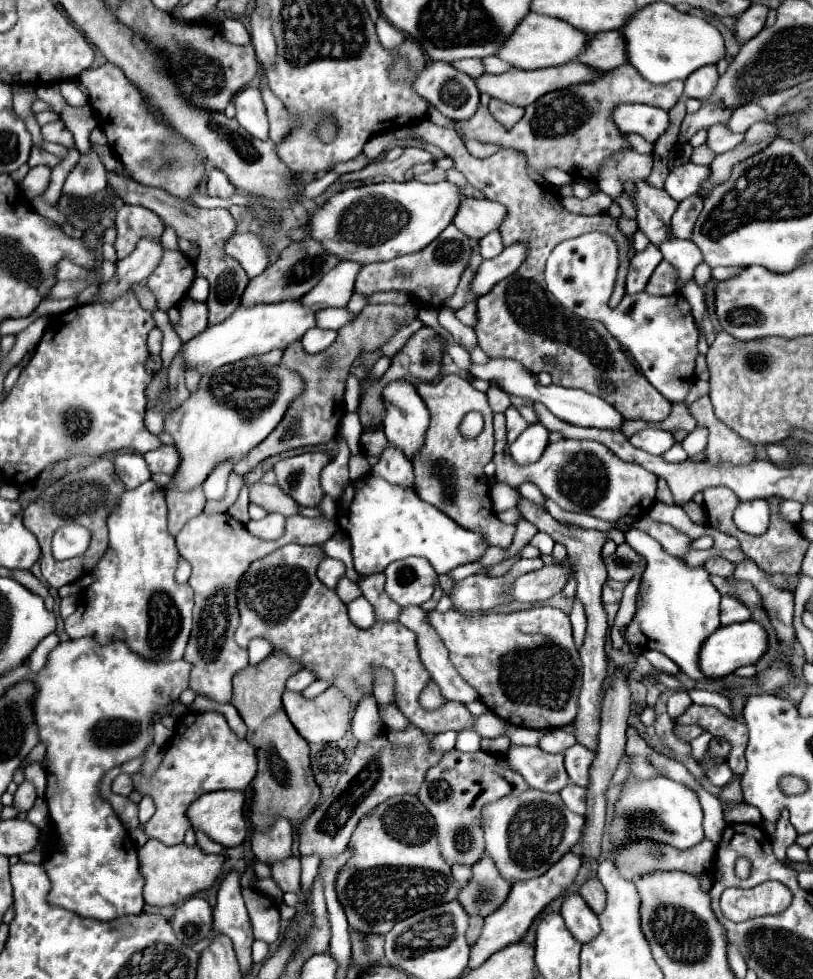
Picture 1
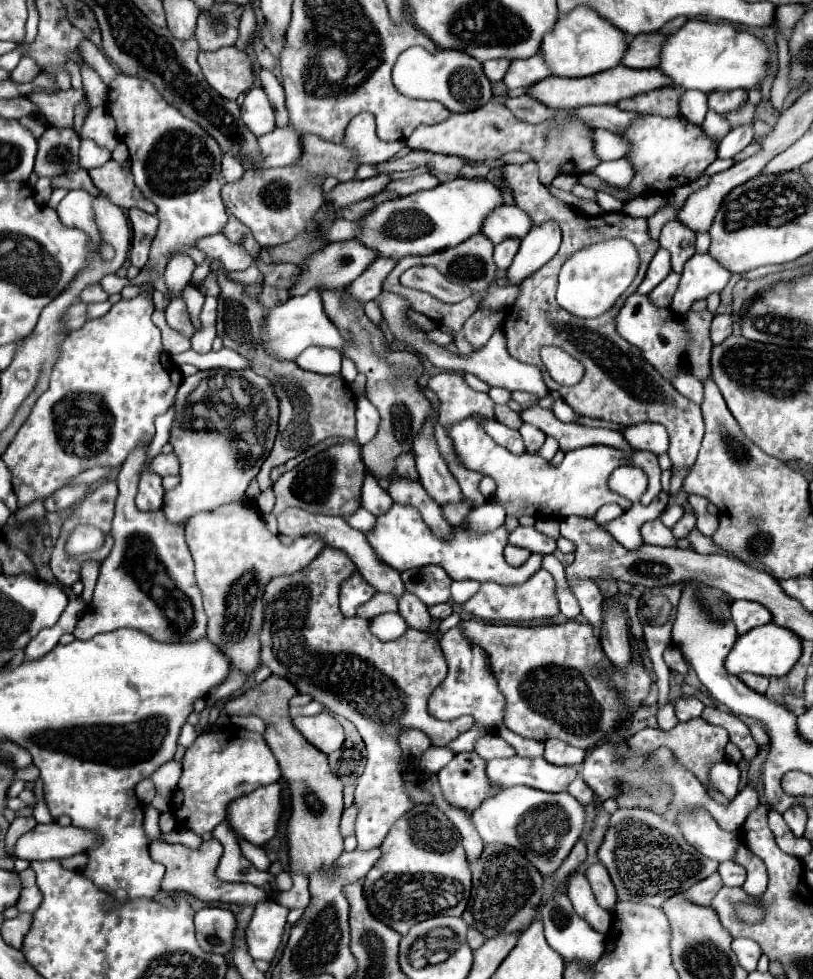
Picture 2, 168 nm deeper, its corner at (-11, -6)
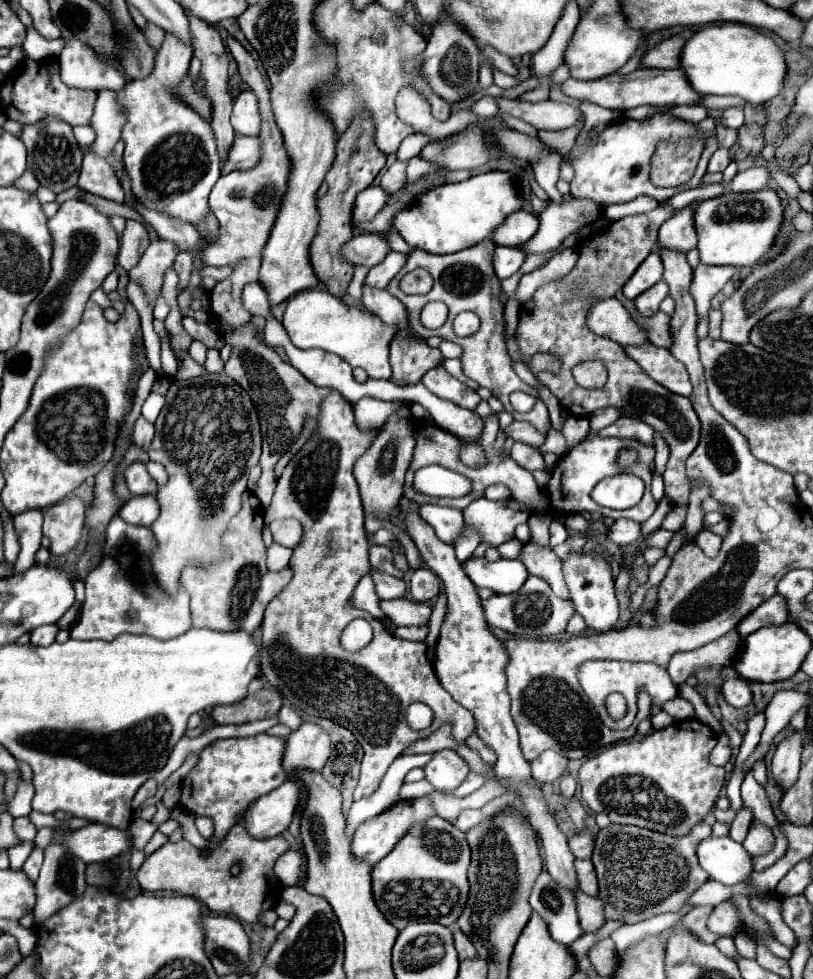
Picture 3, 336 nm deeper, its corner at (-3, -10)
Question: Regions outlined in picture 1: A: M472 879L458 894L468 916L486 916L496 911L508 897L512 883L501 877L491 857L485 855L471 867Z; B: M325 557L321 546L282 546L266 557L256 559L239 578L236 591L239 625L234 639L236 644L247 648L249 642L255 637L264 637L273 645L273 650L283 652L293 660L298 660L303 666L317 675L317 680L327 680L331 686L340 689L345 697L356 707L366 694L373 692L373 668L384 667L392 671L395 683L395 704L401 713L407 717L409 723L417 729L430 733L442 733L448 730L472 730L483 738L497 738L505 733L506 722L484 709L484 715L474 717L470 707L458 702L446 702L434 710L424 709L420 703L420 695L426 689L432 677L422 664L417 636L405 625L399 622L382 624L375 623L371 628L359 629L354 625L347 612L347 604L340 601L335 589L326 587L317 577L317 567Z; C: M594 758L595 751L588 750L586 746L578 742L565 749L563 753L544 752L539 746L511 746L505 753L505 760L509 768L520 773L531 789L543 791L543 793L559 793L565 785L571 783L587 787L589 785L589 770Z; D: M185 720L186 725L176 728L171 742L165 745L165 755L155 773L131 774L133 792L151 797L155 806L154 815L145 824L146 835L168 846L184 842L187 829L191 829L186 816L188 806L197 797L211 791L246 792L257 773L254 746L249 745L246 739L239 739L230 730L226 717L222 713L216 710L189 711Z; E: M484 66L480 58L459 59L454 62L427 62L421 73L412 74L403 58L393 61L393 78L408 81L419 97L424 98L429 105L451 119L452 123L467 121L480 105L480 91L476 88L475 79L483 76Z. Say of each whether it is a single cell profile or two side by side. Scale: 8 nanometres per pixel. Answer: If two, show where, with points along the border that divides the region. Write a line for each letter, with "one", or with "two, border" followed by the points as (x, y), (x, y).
A: one
B: one
C: two, border (563, 753), (563, 764), (571, 782)
D: one
E: two, border (450, 62), (452, 66), (466, 73), (474, 80)

